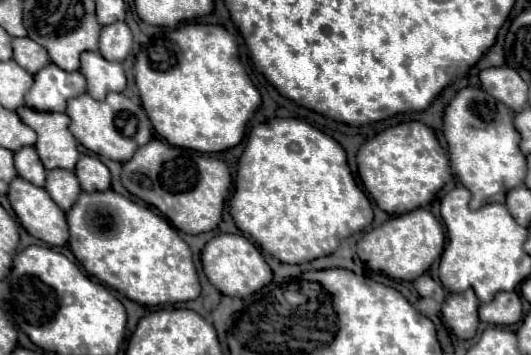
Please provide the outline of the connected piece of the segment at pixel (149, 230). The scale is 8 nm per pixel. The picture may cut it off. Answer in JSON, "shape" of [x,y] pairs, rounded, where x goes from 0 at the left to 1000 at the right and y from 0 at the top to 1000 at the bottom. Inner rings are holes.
{"shape":[[[213,532],[198,541],[154,541],[141,577],[134,583],[134,594],[126,600],[126,628],[130,628],[130,656],[134,656],[130,701],[137,707],[141,730],[160,752],[168,775],[183,780],[190,797],[232,825],[247,848],[273,859],[273,865],[292,865],[307,854],[345,854],[345,848],[360,848],[375,837],[379,803],[375,803],[371,763],[360,735],[356,690],[337,668],[330,639],[311,611],[288,600],[284,589],[266,583],[254,566],[228,555],[228,546]],[[215,631],[218,631],[220,659],[194,665],[202,639],[211,639]]]}

